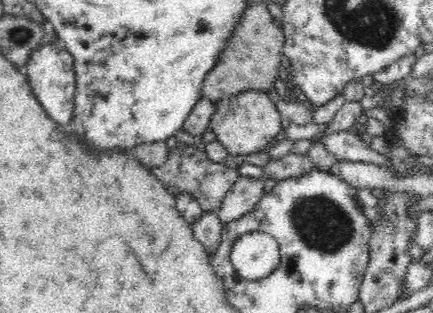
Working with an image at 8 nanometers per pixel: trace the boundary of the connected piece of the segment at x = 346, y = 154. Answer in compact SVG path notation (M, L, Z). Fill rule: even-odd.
M351 130L326 134L322 141L327 150L340 162L363 162L386 166L383 154L369 148L367 138L359 137Z

